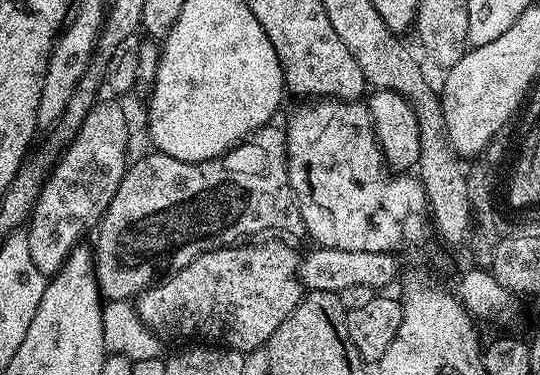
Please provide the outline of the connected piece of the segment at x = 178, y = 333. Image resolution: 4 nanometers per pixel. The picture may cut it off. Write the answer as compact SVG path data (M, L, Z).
M260 240L255 244L226 244L221 250L200 254L186 268L147 287L134 302L141 324L163 340L211 340L213 343L223 344L229 350L241 352L267 347L278 324L282 324L282 320L286 320L286 316L294 312L306 291L300 284L301 251L296 251L288 240L264 241L268 240Z

